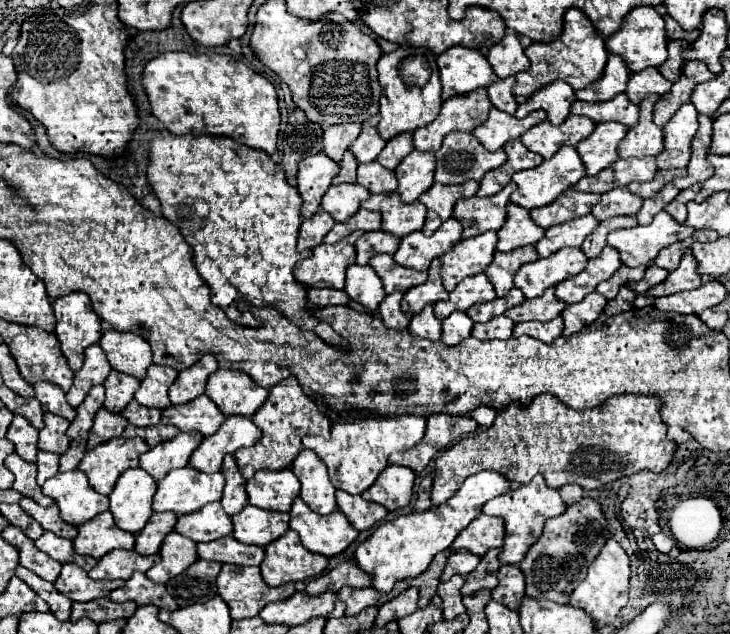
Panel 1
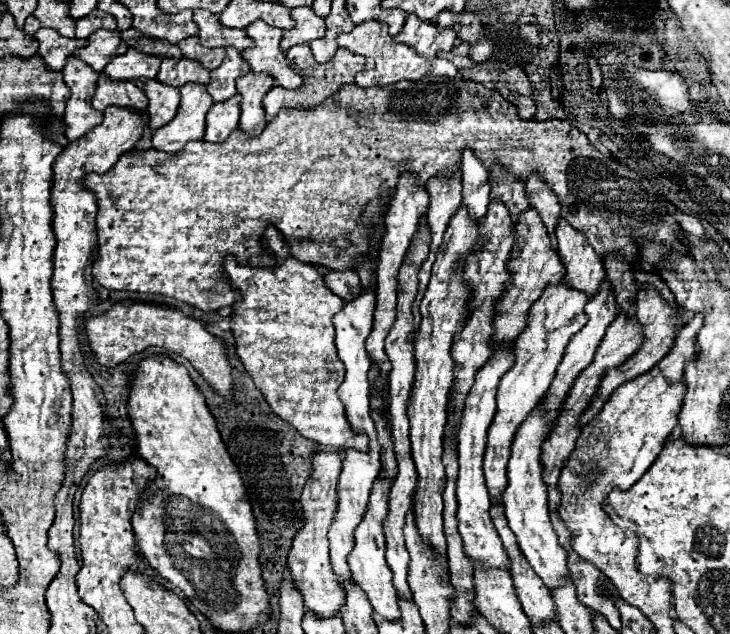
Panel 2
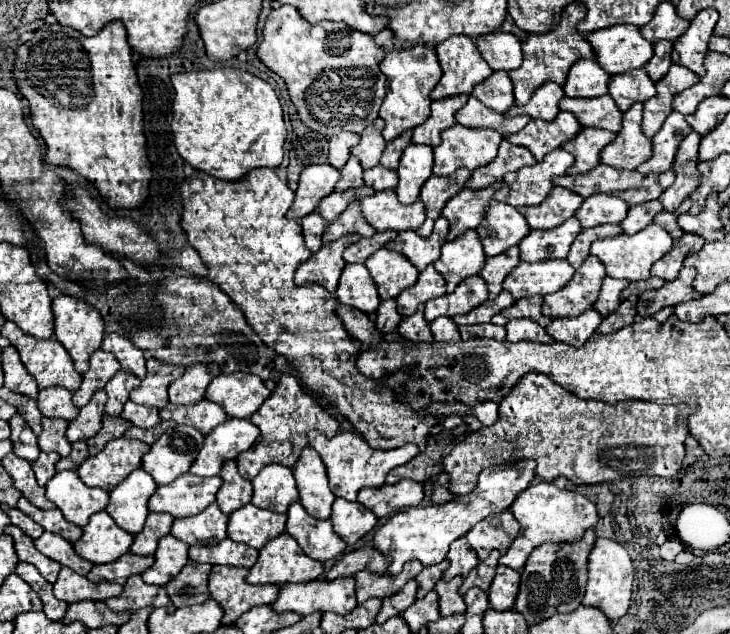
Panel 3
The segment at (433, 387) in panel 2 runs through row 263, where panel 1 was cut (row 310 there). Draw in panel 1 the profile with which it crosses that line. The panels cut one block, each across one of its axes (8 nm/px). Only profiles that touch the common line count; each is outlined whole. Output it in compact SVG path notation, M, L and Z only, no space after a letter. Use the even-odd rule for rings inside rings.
M476 274L476 276L464 278L458 284L458 288L450 292L450 298L446 302L436 302L434 314L436 314L436 318L444 320L454 310L468 310L474 304L490 302L494 298L496 298L496 290L488 282L488 278L484 274Z

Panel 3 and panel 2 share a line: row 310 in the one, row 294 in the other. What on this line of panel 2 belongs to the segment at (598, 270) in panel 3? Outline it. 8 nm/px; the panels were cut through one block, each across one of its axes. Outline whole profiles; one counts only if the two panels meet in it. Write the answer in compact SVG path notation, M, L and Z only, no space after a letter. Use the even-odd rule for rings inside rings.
M560 282L556 286L548 286L540 296L540 300L536 300L530 310L528 328L516 340L516 346L514 346L514 356L516 356L514 366L500 380L498 396L496 396L498 408L488 428L484 474L486 474L486 486L492 502L502 502L502 494L508 484L506 464L510 458L510 446L518 426L526 420L526 416L536 408L538 400L546 394L556 374L556 366L560 364L572 334L576 334L586 324L586 314L584 314L586 302L588 302L586 294L580 294L578 290L570 290L564 282Z

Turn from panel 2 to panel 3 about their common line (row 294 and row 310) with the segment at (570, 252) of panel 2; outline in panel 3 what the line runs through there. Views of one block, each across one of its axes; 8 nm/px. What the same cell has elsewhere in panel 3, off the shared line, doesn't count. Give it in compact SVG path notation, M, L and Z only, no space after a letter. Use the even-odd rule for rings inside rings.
M590 308L588 312L582 312L578 318L556 318L546 326L546 332L556 340L570 344L574 348L580 348L600 326L602 318L600 314Z

